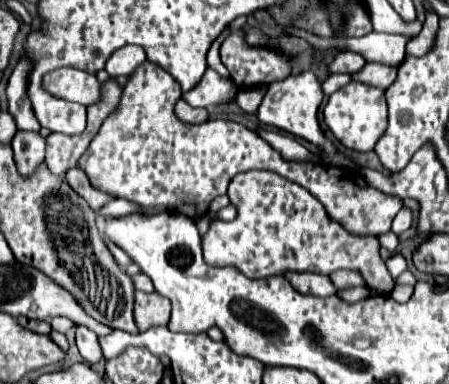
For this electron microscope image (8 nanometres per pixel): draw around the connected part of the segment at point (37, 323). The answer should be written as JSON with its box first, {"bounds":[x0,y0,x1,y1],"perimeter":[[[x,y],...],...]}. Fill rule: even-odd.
{"bounds":[18,316,50,334],"perimeter":[[[18,316],[18,322],[32,330],[32,332],[38,332],[38,334],[50,334],[50,324],[44,322],[44,320],[24,320],[24,316]]]}

